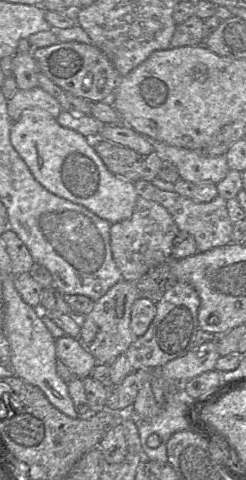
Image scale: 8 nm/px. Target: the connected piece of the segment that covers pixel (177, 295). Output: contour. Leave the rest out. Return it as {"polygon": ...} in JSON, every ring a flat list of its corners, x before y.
{"polygon":[[173,282,162,298,156,303,156,315,144,335,134,341,110,366,113,386,137,370,159,370,167,362,182,357,193,349,193,341,199,330,199,296,188,283]]}

